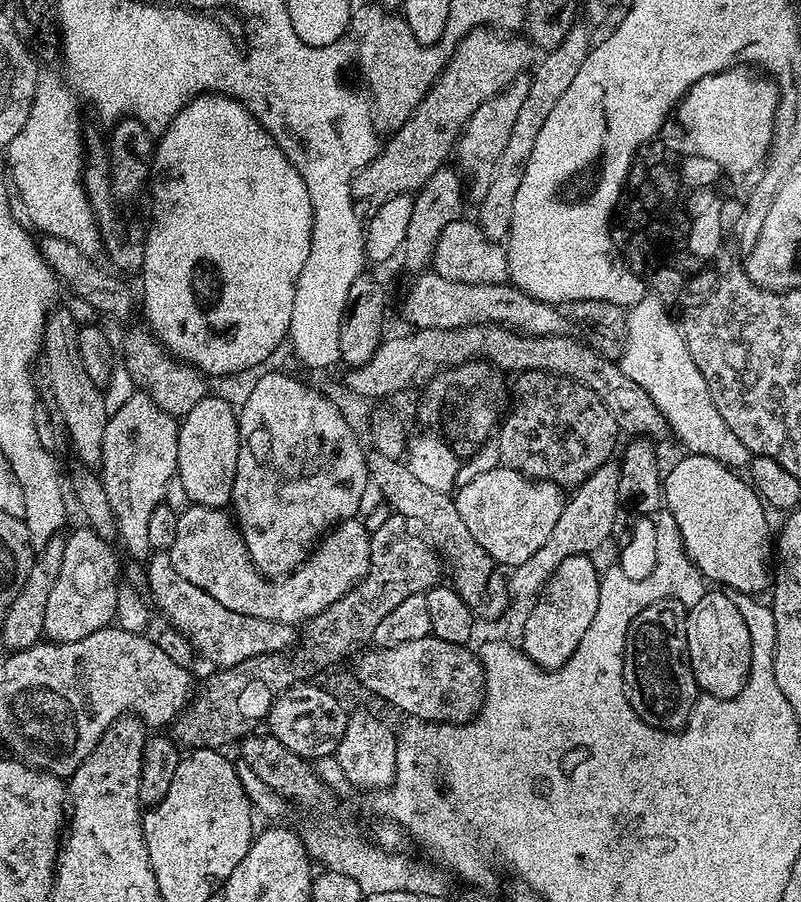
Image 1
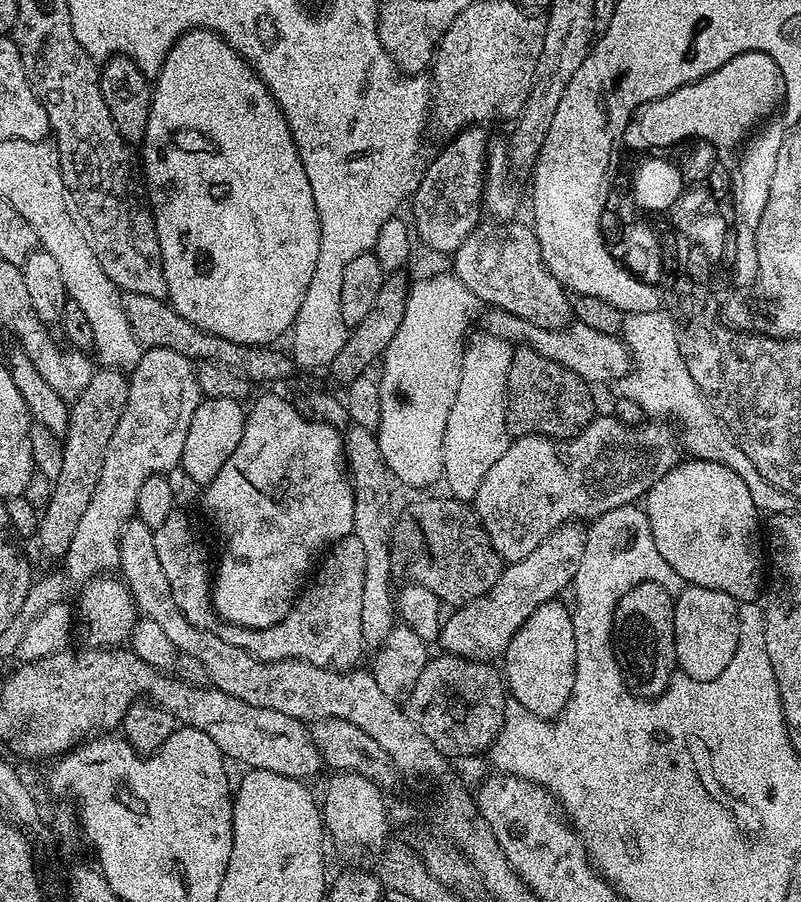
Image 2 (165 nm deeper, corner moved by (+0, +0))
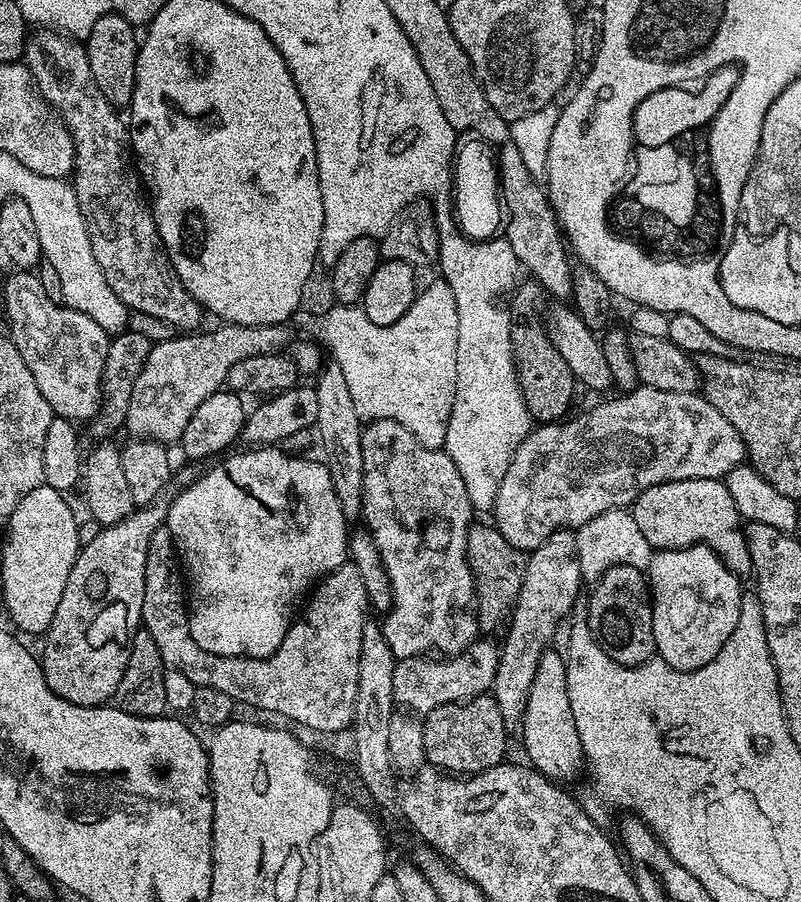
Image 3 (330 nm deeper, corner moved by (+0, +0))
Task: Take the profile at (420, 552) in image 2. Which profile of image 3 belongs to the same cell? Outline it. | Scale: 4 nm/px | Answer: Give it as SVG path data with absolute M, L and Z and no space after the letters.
M473 523L467 536L468 562L472 568L475 582L476 599L474 608L477 613L477 627L486 634L492 634L509 617L524 581L527 555L511 546L495 525Z

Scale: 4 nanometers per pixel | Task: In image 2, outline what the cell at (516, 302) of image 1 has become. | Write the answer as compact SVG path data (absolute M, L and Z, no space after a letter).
M489 307L483 316L483 327L493 336L498 336L513 346L525 344L538 350L542 358L550 358L550 362L558 362L558 366L566 366L566 370L578 374L578 378L582 378L590 386L608 383L611 385L632 371L632 356L620 336L601 334L599 330L579 322L569 323L563 328L534 326L501 308Z

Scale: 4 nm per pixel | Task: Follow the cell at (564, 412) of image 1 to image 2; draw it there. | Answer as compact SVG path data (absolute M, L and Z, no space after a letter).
M520 346L512 353L508 375L508 409L506 422L513 437L550 436L554 440L569 440L577 436L597 415L592 401L593 389L578 374L542 358L538 350Z

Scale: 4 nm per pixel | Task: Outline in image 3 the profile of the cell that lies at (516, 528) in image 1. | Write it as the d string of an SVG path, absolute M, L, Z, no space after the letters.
M641 386L632 392L623 393L616 399L620 400L604 400L601 404L594 405L589 412L584 412L581 416L576 417L573 415L563 422L541 423L539 426L533 427L528 437L520 443L500 483L494 509L494 517L496 516L494 525L511 546L520 549L525 554L531 554L538 546L542 546L542 542L546 542L546 538L550 538L550 534L554 534L559 528L575 530L581 528L586 522L590 522L590 518L596 518L598 514L602 514L606 510L628 508L642 494L642 490L646 490L650 486L656 486L662 482L689 480L690 478L719 480L727 476L730 470L741 467L745 463L744 443L738 434L738 430L734 430L734 426L730 426L730 422L726 422L724 415L719 410L714 410L711 402L699 391L675 392L674 390L654 390Z

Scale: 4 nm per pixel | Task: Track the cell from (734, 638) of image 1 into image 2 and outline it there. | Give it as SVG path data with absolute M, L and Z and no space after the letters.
M685 587L681 596L675 597L672 609L674 610L674 634L676 635L676 662L679 671L685 672L691 680L709 680L718 678L726 666L730 666L730 658L738 655L740 650L740 621L737 601L730 598L730 594L710 590L709 588Z

